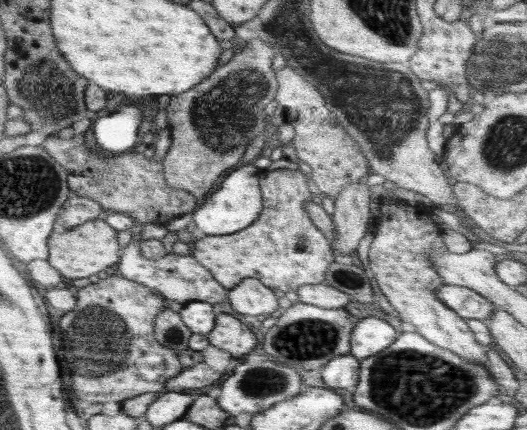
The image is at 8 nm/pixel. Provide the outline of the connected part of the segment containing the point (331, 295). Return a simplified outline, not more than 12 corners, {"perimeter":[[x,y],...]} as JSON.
{"perimeter":[[324,282],[295,290],[298,303],[344,308],[351,298]]}

